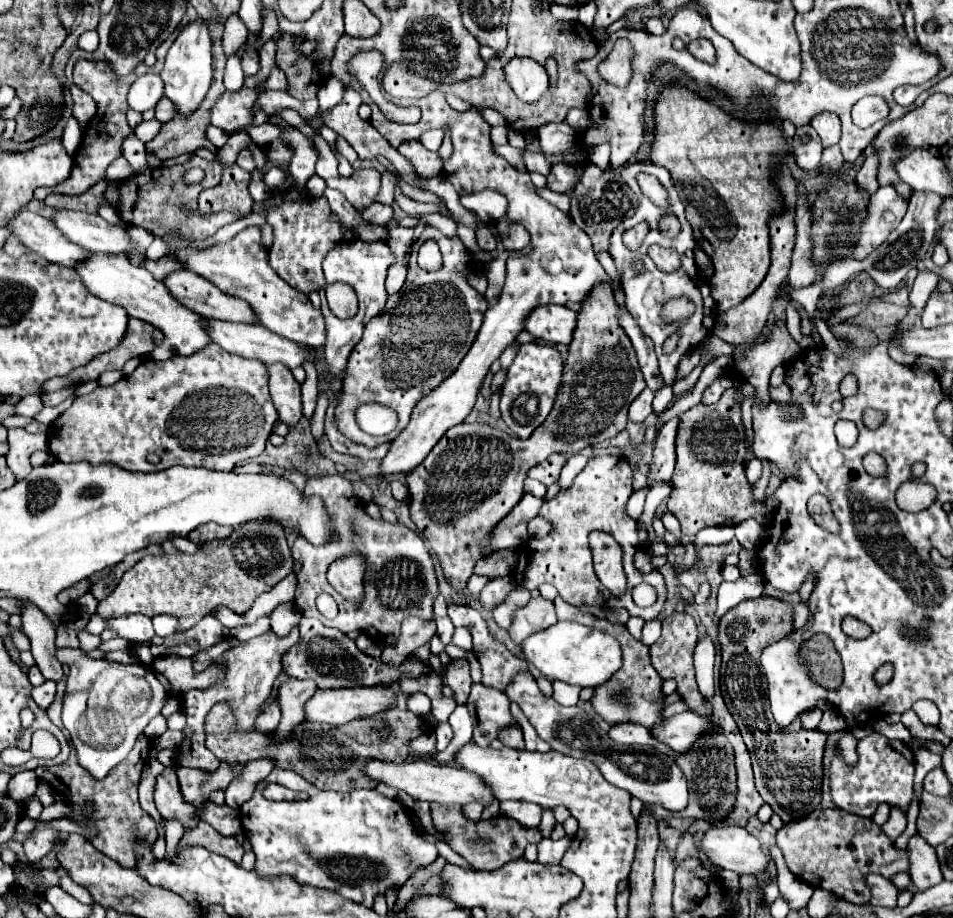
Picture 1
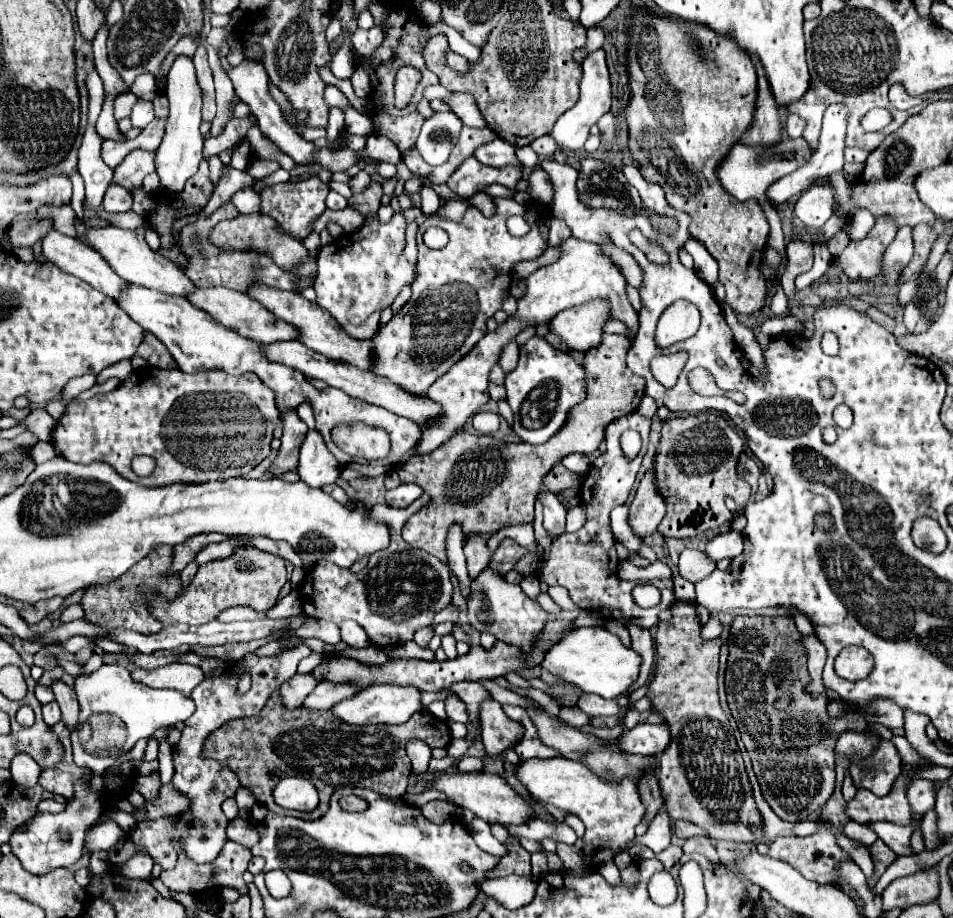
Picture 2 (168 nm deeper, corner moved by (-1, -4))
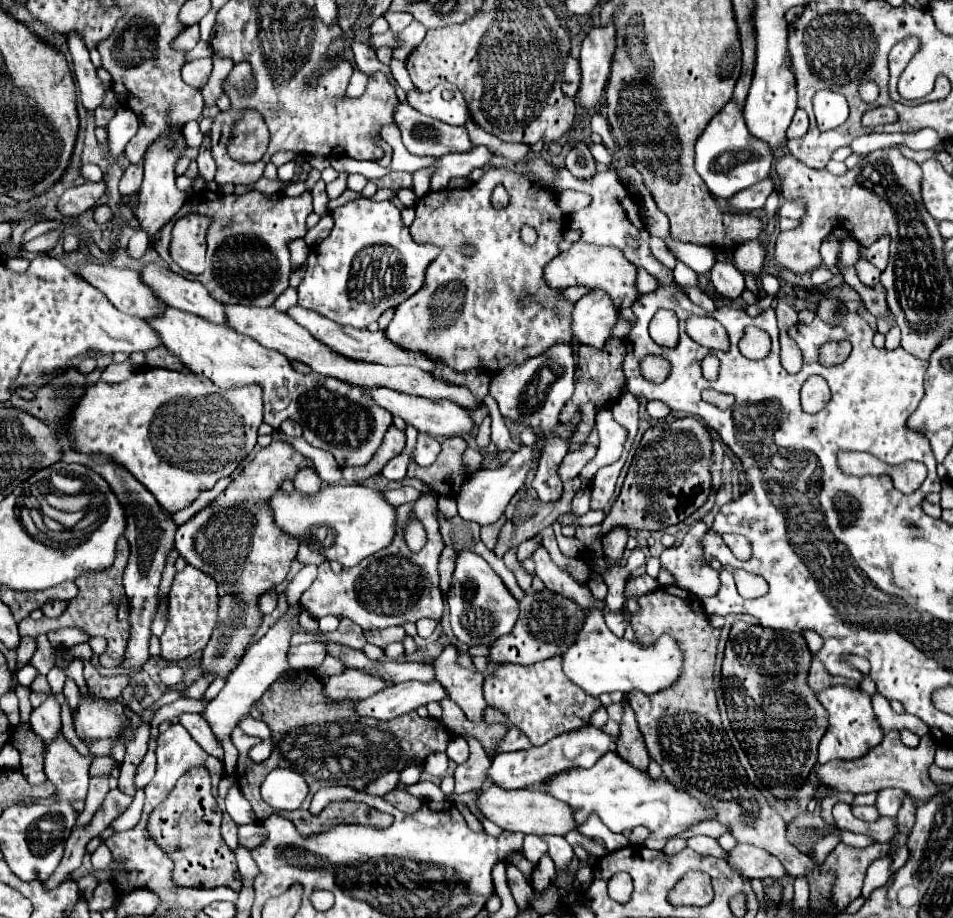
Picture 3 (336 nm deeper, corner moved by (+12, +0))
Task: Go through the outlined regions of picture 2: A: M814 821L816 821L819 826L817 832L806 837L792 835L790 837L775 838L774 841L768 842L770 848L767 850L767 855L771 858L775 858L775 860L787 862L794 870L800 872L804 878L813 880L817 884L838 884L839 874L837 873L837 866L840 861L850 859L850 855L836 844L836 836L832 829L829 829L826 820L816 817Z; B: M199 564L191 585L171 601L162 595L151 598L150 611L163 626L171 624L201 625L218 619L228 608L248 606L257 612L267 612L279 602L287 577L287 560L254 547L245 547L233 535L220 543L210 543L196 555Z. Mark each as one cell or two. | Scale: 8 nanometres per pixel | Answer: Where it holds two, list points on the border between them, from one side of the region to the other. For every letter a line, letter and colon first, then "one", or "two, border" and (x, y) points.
A: one
B: two, border (245, 547), (239, 548), (225, 558), (207, 561), (199, 565)

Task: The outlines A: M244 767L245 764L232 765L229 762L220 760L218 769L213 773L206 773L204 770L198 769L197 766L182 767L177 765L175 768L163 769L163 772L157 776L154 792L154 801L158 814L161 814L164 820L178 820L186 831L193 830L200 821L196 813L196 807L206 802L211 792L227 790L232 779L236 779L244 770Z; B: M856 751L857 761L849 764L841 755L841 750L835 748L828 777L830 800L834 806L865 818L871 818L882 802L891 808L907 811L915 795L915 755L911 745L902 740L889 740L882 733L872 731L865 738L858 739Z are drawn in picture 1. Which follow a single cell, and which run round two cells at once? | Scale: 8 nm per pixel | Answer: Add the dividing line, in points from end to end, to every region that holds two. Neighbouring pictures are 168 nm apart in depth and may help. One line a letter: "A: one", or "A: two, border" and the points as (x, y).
A: two, border (175, 768), (180, 792), (195, 807)
B: one

